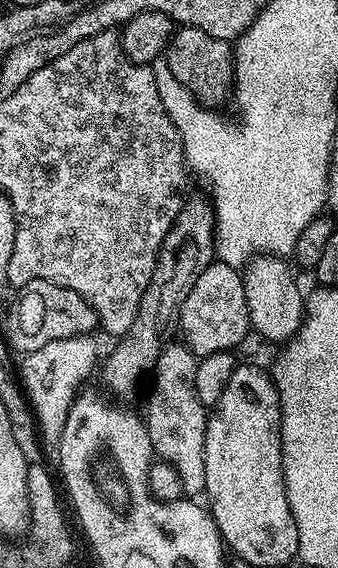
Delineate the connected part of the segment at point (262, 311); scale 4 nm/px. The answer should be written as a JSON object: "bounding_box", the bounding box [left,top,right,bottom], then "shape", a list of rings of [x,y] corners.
{"bounding_box":[243,254,306,342],"shape":[[[264,254],[253,257],[243,269],[249,326],[265,340],[288,342],[301,329],[301,320],[305,317],[306,297],[301,296],[297,284],[293,281],[294,269],[289,269],[290,261],[279,256]]]}

